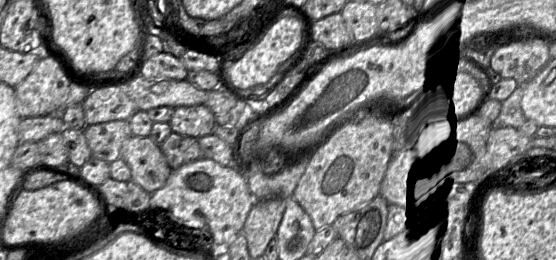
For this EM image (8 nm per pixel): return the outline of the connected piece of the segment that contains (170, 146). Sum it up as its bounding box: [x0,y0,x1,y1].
[159,132,205,170]

